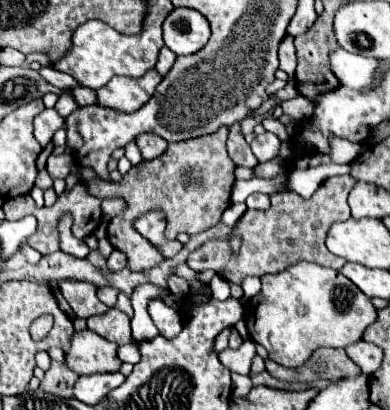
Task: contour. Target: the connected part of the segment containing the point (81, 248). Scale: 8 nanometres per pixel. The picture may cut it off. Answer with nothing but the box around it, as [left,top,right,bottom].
[59,212,89,258]

